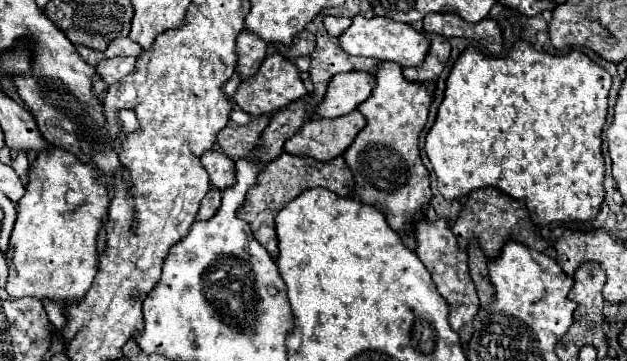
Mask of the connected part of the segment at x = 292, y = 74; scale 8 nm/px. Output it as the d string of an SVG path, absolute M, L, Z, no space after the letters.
M275 52L265 58L265 62L261 64L259 72L253 78L239 84L237 92L233 94L233 100L237 102L237 106L243 112L247 112L251 116L261 116L261 114L271 114L279 108L285 108L287 104L303 98L305 94L307 94L307 88L299 78L299 70L295 68L295 62L283 58L281 54Z

